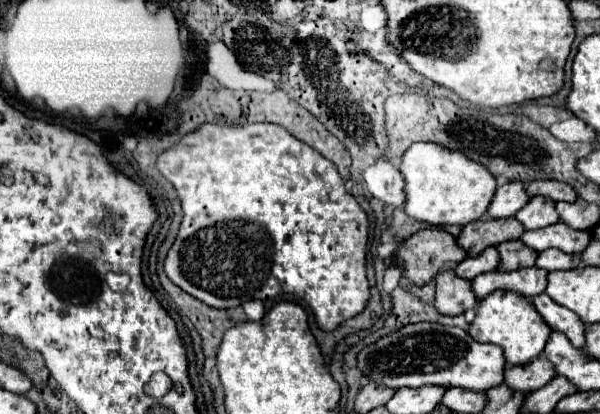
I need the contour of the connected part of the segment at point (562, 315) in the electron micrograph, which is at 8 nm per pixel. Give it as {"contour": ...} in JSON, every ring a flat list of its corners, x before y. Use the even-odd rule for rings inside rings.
{"contour":[[546,293,532,297,532,305,542,315,542,319,554,331,564,333,574,347,580,349,584,345,584,323,580,323,580,319,576,319,576,315,572,315,572,311,568,311,564,307,556,307,556,303,552,303,552,299,548,299]]}

